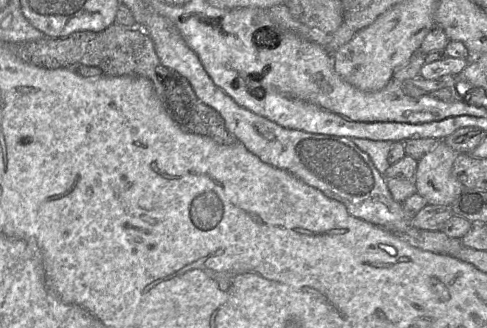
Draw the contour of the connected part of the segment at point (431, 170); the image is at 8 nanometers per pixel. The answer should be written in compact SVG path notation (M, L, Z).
M440 140L438 145L425 154L419 161L414 178L417 192L425 197L431 205L452 205L455 198L461 193L464 186L453 174L453 163L460 153L455 152L444 140Z

